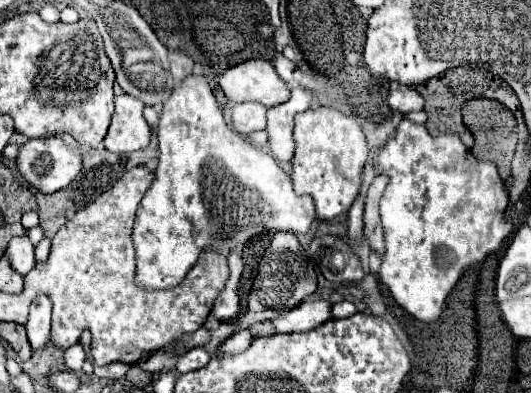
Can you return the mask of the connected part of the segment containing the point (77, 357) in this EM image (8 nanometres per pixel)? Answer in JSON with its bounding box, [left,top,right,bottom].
[65,343,85,373]

